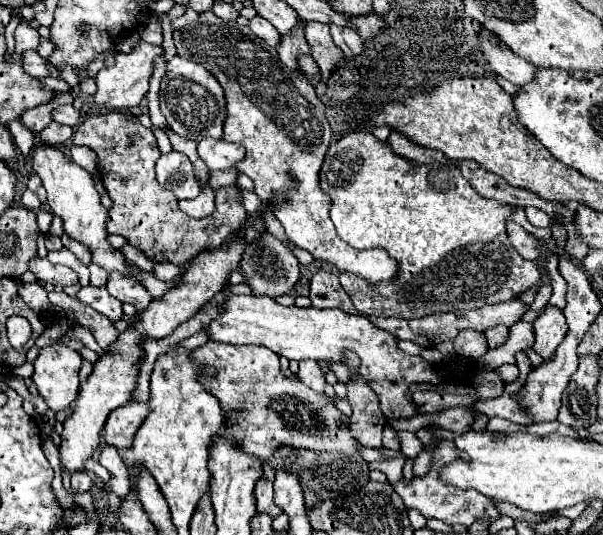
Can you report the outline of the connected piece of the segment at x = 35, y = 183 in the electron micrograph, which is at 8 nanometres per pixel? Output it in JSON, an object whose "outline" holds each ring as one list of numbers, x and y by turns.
{"outline":[[31,175,29,177,29,183,27,183,27,189,31,189,39,199,41,199,41,203,45,205,45,201,47,201,47,195,45,195,45,189,43,189,43,185,41,185,41,179,37,177,37,175]]}

